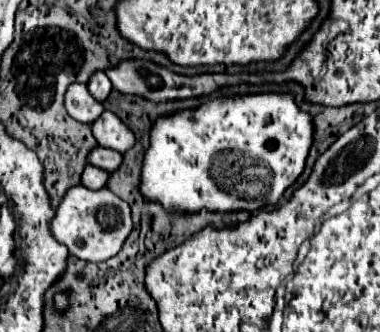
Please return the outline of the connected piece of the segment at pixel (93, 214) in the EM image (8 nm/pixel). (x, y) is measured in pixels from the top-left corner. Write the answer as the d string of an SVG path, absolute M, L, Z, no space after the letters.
M82 185L68 189L68 195L62 199L56 217L52 219L52 233L68 247L70 255L82 261L100 261L104 245L116 245L116 231L132 231L132 215L130 205L110 189L92 191Z

